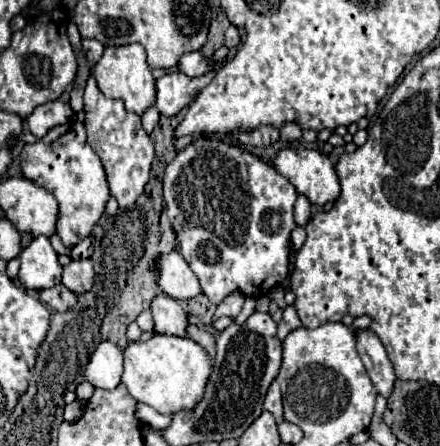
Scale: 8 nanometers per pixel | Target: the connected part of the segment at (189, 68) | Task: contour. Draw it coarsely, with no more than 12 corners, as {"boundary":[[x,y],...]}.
{"boundary":[[187,52],[177,68],[195,78],[209,72],[209,62],[201,52]]}

